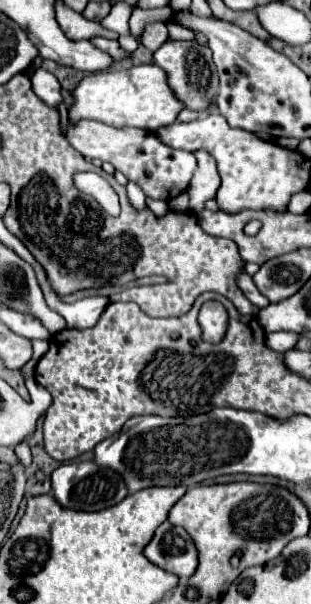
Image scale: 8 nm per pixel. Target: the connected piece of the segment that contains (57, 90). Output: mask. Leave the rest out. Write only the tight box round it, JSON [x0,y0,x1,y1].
[33,69,63,109]

